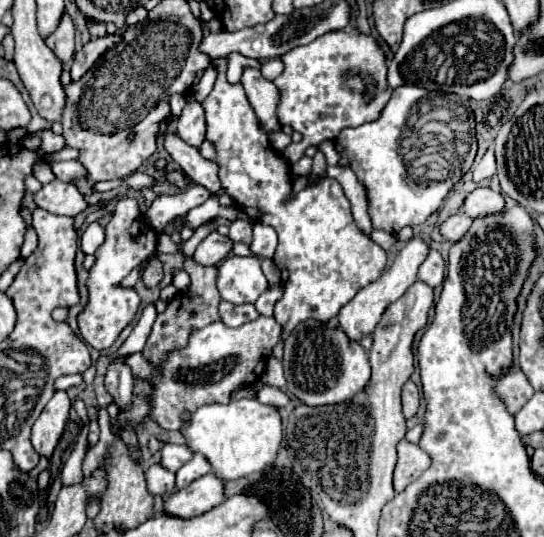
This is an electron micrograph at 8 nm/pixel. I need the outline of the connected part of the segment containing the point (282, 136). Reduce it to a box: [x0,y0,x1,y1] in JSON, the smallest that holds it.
[268,131,291,151]

